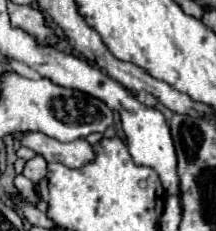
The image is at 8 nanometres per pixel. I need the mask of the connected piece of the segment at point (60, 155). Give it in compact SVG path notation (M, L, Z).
M29 132L23 136L21 142L23 146L41 154L47 162L61 162L67 168L79 168L95 160L93 146L83 138L73 140L73 142L59 142L41 132Z

